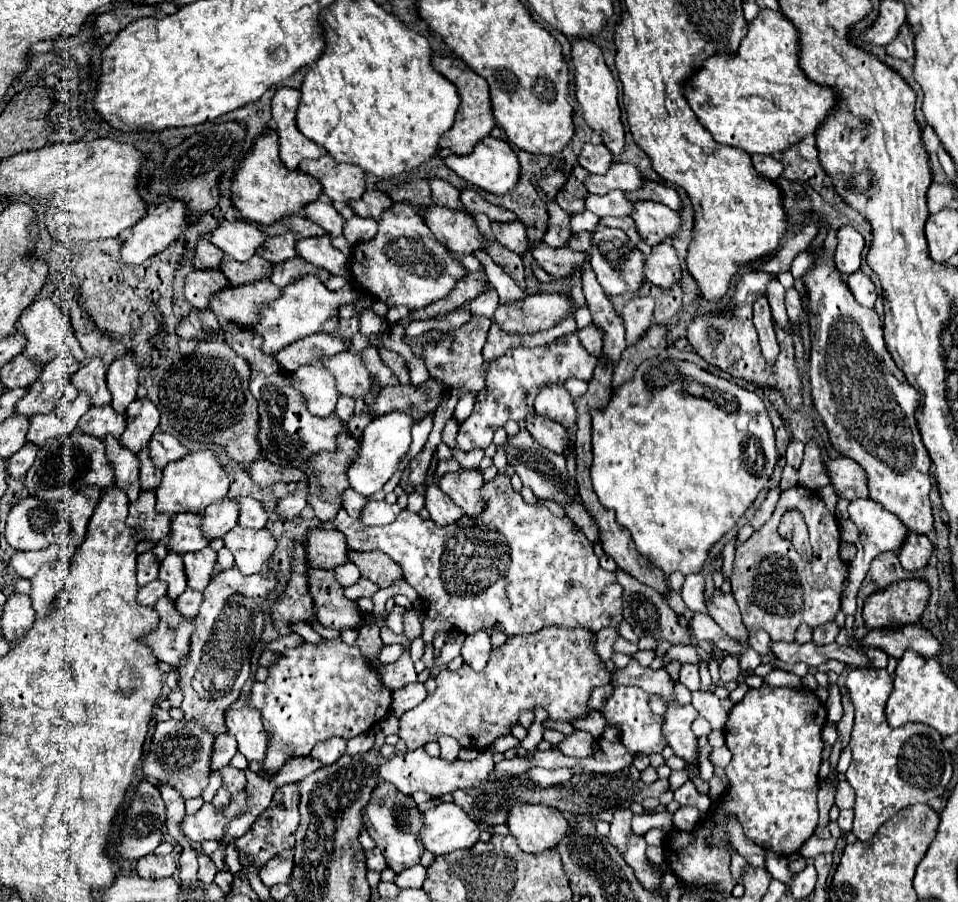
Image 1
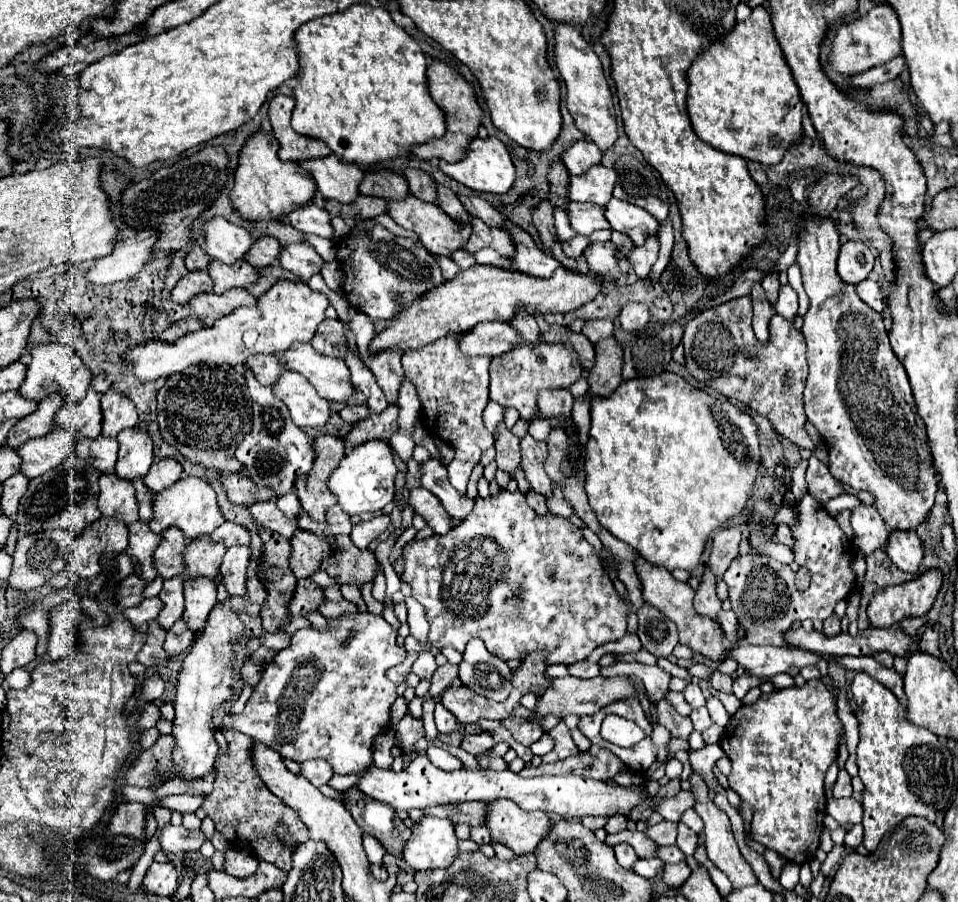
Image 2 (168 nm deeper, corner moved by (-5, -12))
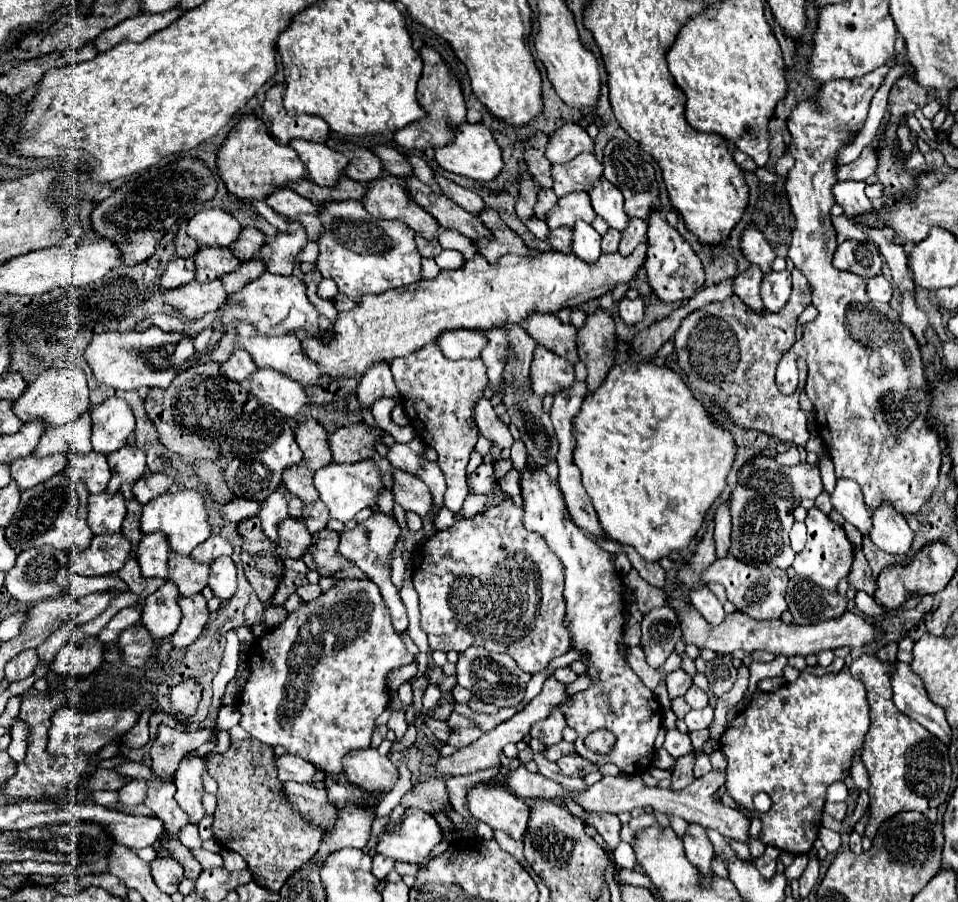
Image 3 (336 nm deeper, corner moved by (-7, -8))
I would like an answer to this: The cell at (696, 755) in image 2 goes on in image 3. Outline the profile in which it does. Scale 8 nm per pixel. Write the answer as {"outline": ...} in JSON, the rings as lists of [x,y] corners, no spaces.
{"outline":[[[678,729],[666,731],[663,747],[665,748],[666,752],[668,752],[668,754],[675,759],[694,750],[694,748],[692,748],[692,742],[688,733],[682,733]]]}

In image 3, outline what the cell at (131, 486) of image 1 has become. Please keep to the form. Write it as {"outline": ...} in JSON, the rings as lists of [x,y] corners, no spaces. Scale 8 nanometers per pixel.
{"outline":[[[100,492],[88,498],[88,524],[94,534],[120,532],[124,524],[124,496]]]}

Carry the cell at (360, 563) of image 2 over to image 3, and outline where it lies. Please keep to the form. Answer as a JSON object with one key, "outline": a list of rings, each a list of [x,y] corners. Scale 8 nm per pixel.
{"outline":[[[322,530],[314,536],[312,546],[304,554],[304,562],[310,570],[316,570],[320,576],[334,576],[340,570],[352,568],[352,562],[340,558],[340,532],[336,530]]]}

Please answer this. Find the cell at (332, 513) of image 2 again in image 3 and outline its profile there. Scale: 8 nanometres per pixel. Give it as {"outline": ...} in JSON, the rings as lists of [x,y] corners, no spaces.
{"outline":[[[314,502],[314,504],[304,504],[304,522],[310,530],[310,534],[318,534],[320,530],[326,530],[326,524],[330,520],[328,508],[324,502]]]}

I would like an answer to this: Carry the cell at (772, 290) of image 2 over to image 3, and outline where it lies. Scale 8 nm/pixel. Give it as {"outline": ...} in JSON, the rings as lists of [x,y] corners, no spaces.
{"outline":[[[750,226],[750,228],[742,234],[740,248],[742,248],[742,254],[744,254],[752,264],[758,264],[764,274],[770,274],[770,272],[772,272],[772,264],[774,264],[774,260],[776,260],[776,254],[774,254],[774,250],[770,248],[770,244],[764,240],[764,236],[760,234],[760,230],[756,230],[756,228]]]}

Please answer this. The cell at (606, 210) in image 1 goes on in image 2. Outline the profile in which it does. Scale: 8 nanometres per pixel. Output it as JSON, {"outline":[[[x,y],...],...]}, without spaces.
{"outline":[[[570,202],[566,214],[568,214],[570,226],[582,236],[590,236],[594,230],[610,228],[610,224],[602,214],[602,206],[598,208],[592,202]]]}

